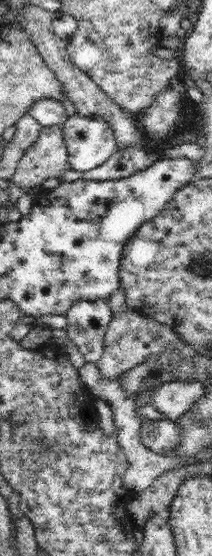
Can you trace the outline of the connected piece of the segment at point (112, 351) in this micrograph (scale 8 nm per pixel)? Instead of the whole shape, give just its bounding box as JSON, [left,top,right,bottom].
[94,307,195,382]

